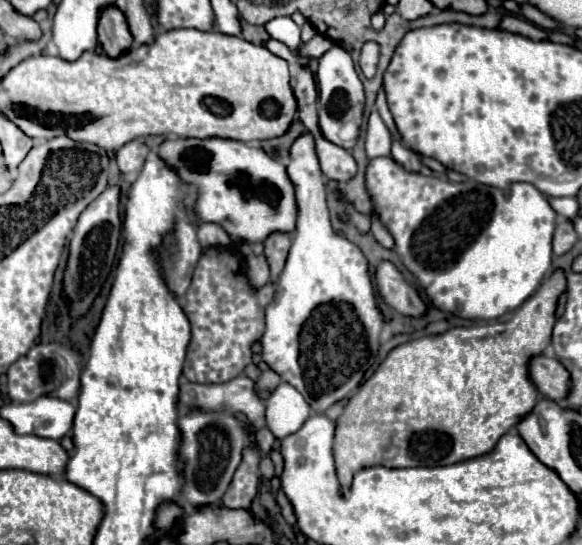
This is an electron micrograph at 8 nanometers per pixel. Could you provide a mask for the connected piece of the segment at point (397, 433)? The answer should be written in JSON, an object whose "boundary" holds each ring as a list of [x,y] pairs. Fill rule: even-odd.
{"boundary":[[[556,269],[542,287],[508,317],[508,321],[454,327],[442,335],[426,335],[394,347],[374,375],[346,401],[336,419],[334,463],[342,493],[348,495],[354,473],[370,465],[382,465],[388,469],[444,467],[492,451],[496,441],[528,415],[540,397],[530,379],[528,365],[530,359],[542,355],[552,341],[556,307],[564,291],[566,273]]]}

